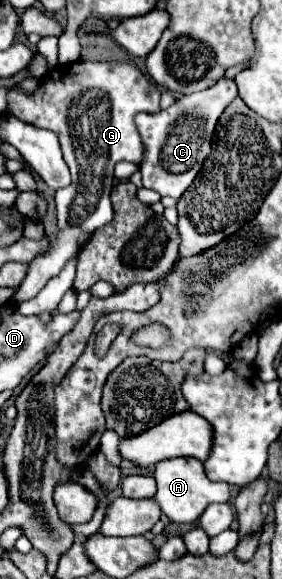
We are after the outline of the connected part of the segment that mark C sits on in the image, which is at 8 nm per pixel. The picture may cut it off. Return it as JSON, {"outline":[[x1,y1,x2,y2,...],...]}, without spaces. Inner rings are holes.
{"outline":[[220,78,218,84,190,96,180,96,176,102,156,114,138,114,136,126,146,146,144,162,140,164,144,188,156,190,160,196,180,198,200,172,206,156,210,154,210,138,222,110,238,96,232,78],[178,124,178,132,174,130]]}

